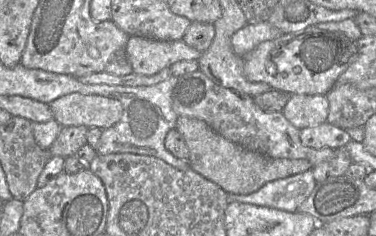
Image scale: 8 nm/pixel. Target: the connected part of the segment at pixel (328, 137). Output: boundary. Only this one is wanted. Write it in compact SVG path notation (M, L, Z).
M328 122L300 129L299 137L304 146L314 149L338 149L351 140L346 130Z

